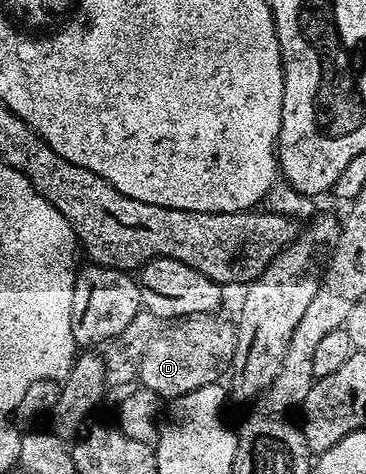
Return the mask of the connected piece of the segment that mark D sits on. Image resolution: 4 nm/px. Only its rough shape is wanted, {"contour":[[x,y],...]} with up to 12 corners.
{"contour":[[196,315],[152,338],[138,382],[171,401],[210,383],[235,331]]}

